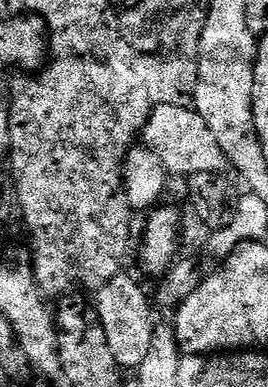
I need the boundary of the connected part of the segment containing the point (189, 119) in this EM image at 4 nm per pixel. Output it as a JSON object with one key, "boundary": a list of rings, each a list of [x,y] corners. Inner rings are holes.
{"boundary":[[[162,104],[151,114],[142,133],[147,149],[154,151],[167,173],[193,178],[197,174],[224,174],[230,165],[216,136],[197,110],[191,107]]]}

